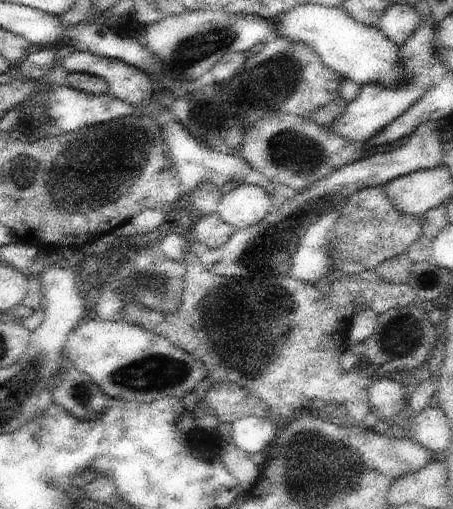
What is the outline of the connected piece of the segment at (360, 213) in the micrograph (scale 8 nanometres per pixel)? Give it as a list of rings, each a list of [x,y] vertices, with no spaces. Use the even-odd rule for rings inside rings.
[[[383,186],[361,188],[345,204],[335,226],[335,246],[331,250],[334,270],[349,276],[374,270],[385,260],[391,260],[403,252],[423,234],[416,215],[404,215],[385,194]]]

